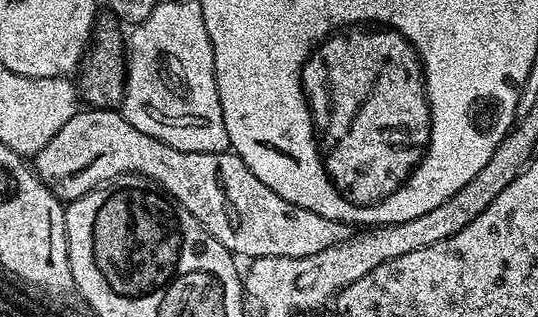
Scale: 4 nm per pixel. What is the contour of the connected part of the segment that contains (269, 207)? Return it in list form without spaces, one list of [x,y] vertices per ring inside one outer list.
[[[85,107],[78,111],[67,123],[63,125],[47,143],[35,155],[35,168],[38,179],[48,189],[68,203],[87,195],[92,189],[99,189],[109,184],[116,177],[136,175],[146,182],[152,183],[158,190],[164,191],[178,205],[182,205],[206,231],[223,247],[227,247],[230,253],[238,258],[247,257],[301,257],[316,255],[329,247],[341,244],[355,233],[354,226],[345,221],[327,219],[323,215],[315,215],[315,211],[307,211],[303,207],[295,207],[295,203],[287,203],[283,195],[275,195],[267,183],[259,183],[255,175],[239,159],[236,153],[226,151],[223,153],[200,153],[199,151],[179,151],[151,135],[143,135],[127,123],[125,116],[117,109],[95,109]]]

